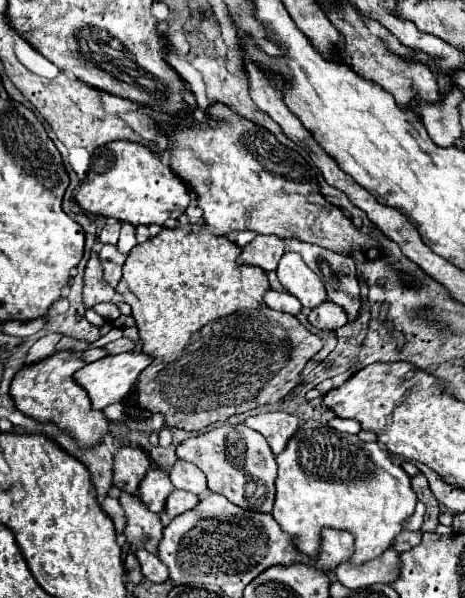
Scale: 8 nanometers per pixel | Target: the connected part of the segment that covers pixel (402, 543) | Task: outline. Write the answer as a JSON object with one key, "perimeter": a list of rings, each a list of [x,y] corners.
{"perimeter":[[[404,530],[396,536],[394,540],[394,550],[396,552],[404,552],[404,550],[410,550],[414,546],[418,546],[422,542],[422,532],[410,532],[410,530]]]}

